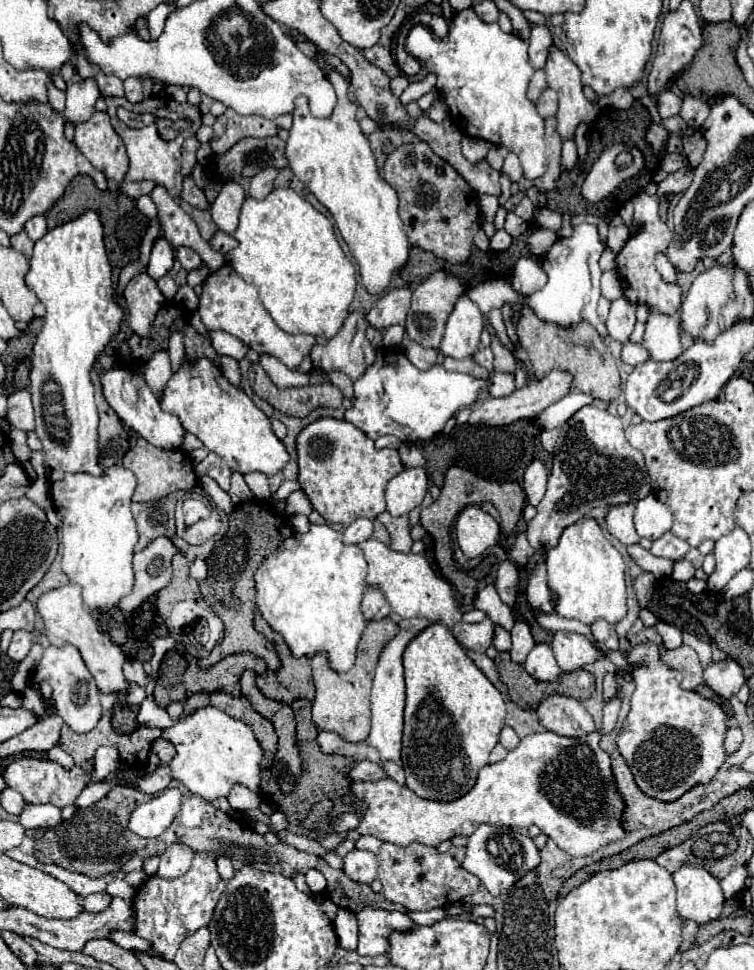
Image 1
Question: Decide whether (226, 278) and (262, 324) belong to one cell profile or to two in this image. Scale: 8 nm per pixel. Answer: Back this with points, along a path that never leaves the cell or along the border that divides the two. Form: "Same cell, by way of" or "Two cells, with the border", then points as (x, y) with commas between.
Same cell, by way of (239, 286)

